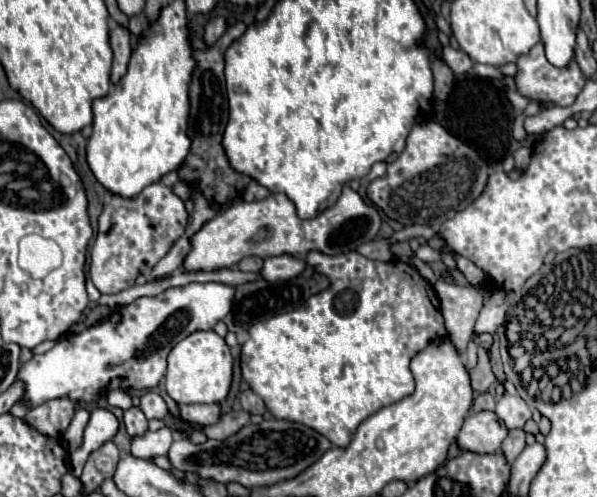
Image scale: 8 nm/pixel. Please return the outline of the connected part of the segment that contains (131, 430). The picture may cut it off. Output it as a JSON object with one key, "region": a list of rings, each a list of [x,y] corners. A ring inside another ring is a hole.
{"region":[[[131,407],[131,409],[127,409],[125,415],[123,415],[123,419],[125,419],[127,433],[129,433],[131,437],[141,437],[141,435],[149,429],[149,425],[147,425],[147,417],[143,415],[143,411],[141,411],[139,407]]]}

